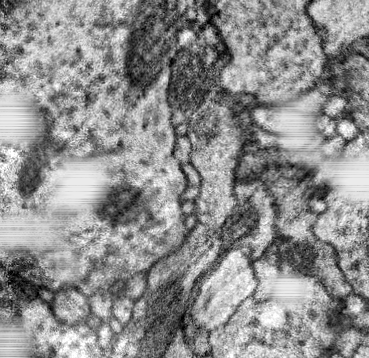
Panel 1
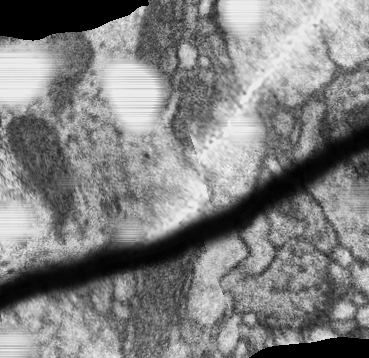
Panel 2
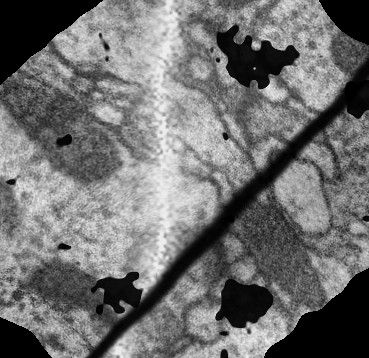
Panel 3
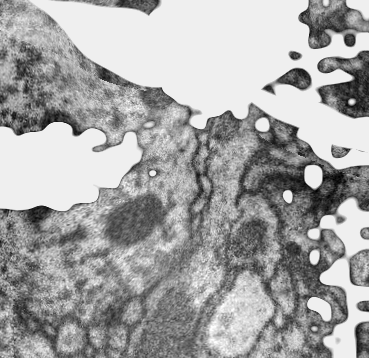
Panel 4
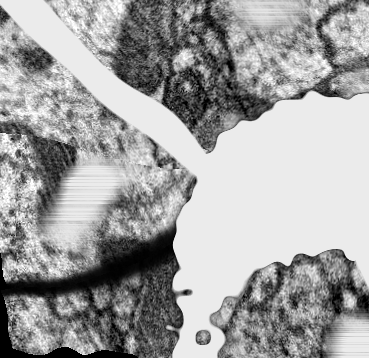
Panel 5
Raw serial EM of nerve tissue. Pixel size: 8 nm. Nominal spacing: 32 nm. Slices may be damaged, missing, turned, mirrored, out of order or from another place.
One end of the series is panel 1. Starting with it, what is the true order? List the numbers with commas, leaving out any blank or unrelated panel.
1, 4, 5, 3, 2

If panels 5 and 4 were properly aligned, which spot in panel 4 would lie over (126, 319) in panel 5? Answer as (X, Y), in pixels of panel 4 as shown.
(120, 350)

